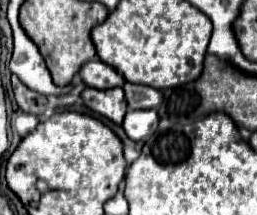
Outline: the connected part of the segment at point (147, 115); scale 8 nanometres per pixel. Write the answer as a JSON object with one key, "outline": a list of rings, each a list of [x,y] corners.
{"outline":[[[145,109],[145,111],[131,111],[125,115],[123,129],[133,141],[141,141],[157,131],[159,125],[159,115],[155,109]]]}

